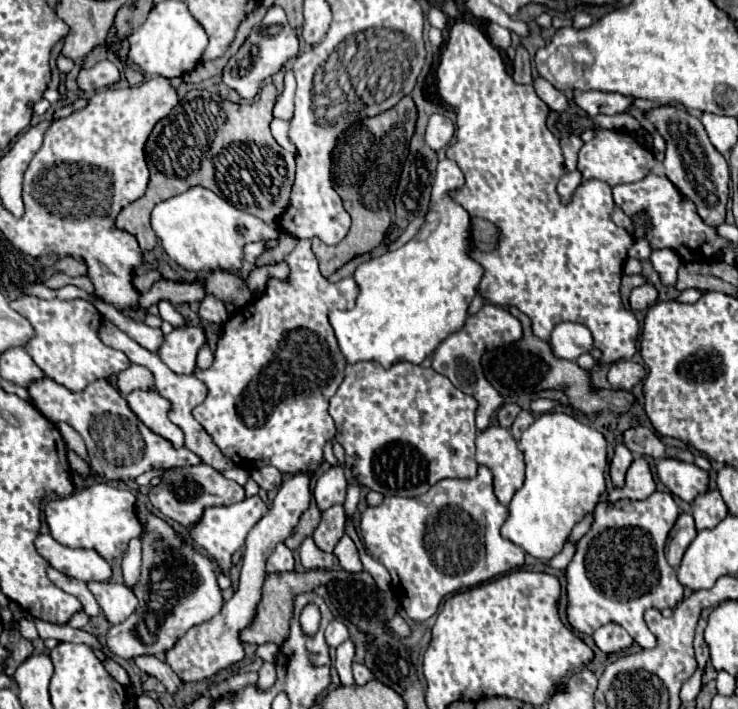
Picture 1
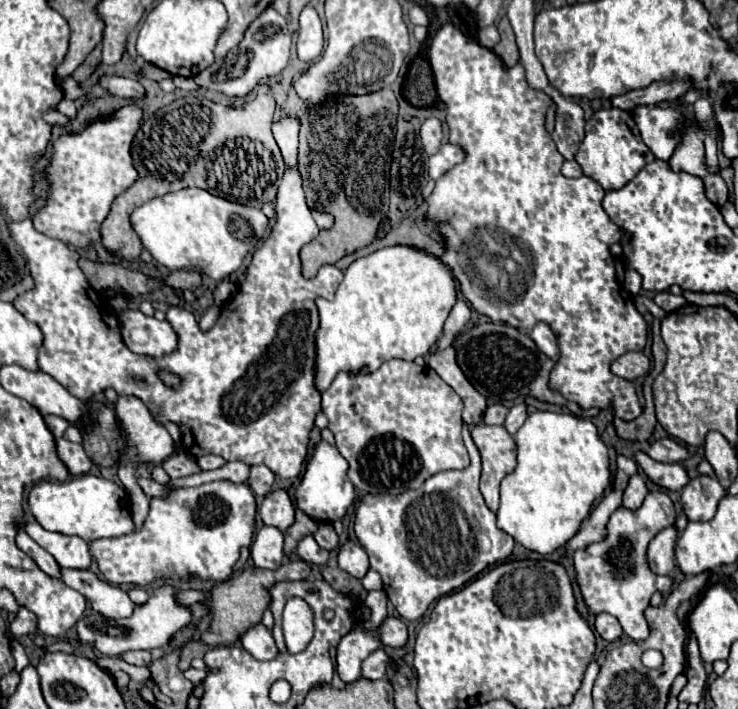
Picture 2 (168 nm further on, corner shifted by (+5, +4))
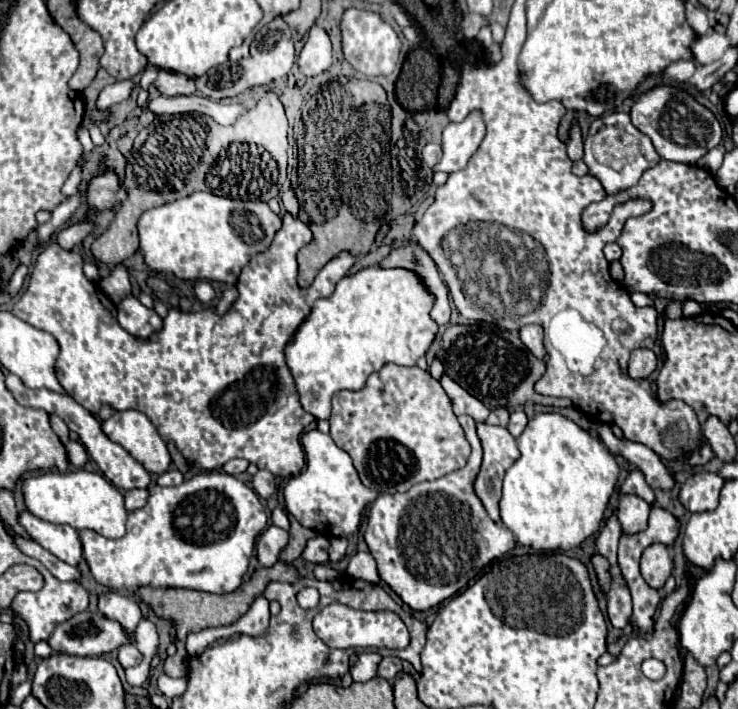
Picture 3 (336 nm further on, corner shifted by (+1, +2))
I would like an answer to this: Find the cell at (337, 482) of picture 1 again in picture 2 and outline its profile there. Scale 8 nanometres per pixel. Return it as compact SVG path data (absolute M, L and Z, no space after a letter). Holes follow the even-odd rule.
M321 440L315 448L313 458L309 460L305 474L301 478L301 484L297 488L297 506L311 518L321 520L321 522L333 522L337 518L343 518L343 514L347 512L347 508L351 506L355 492L353 492L353 484L347 478L347 460L337 452L335 446L327 444L325 440Z

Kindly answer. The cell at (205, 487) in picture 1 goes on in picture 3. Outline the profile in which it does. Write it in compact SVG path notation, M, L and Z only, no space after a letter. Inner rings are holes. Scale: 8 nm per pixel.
M7 374L7 380L5 380L5 382L7 382L7 388L13 392L13 396L15 396L15 400L17 400L19 404L29 406L29 408L41 408L41 410L45 410L45 412L49 412L49 414L61 416L61 418L65 420L65 424L69 426L69 430L73 430L73 432L79 434L79 438L81 438L83 446L87 448L89 456L93 458L93 462L101 468L101 472L103 472L117 488L123 488L123 490L147 488L147 470L143 468L143 464L137 462L135 458L131 458L129 452L127 452L123 446L111 442L111 440L103 434L101 422L99 422L91 412L87 412L81 404L77 404L71 396L55 394L55 392L45 390L45 388L41 388L41 390L31 390L31 388L27 388L15 374Z

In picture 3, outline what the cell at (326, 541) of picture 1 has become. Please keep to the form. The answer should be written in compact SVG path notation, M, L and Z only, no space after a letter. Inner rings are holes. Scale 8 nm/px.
M331 538L329 540L329 560L331 562L339 562L345 558L345 550L347 550L347 538Z

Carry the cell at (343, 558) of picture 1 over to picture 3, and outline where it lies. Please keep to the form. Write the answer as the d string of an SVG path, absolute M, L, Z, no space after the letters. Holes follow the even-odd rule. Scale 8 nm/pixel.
M357 552L347 566L347 574L365 582L379 582L377 564L369 552Z

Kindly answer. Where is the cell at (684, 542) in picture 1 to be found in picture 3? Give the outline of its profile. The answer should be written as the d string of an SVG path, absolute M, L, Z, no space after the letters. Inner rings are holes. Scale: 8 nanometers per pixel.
M651 544L649 548L645 548L641 556L641 574L651 588L655 590L663 588L665 580L671 576L671 570L673 570L673 560L669 556L667 546Z

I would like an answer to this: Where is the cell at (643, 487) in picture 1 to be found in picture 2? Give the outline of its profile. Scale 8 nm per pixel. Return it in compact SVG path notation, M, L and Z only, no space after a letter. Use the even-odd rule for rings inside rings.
M639 474L631 476L631 480L625 488L625 494L623 494L623 506L629 508L629 510L635 510L643 504L645 496L647 496L647 486L645 486L643 478Z

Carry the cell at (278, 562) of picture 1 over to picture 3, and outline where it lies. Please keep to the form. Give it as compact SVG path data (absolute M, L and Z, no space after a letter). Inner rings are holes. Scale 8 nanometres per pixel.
M267 526L257 540L257 558L261 566L273 566L279 560L281 550L287 546L289 534L283 528Z

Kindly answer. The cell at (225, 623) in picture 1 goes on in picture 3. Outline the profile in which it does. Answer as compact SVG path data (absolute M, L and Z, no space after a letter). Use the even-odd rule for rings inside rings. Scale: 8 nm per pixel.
M277 506L277 508L273 510L271 520L273 520L275 526L279 526L279 528L283 528L283 530L289 530L289 518L287 518L287 512L285 512L281 506Z

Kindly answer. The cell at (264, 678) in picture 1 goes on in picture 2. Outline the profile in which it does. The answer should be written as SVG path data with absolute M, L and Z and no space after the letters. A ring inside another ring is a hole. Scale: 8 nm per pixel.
M263 624L247 630L245 636L241 636L241 644L257 660L273 660L277 656L275 640Z

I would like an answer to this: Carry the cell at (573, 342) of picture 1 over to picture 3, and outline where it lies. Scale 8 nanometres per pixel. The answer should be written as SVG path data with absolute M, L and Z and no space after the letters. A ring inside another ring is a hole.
M529 324L529 326L523 326L519 330L519 338L521 342L527 346L527 350L537 356L539 360L545 360L545 348L543 348L543 328L541 326L535 326L535 324Z

